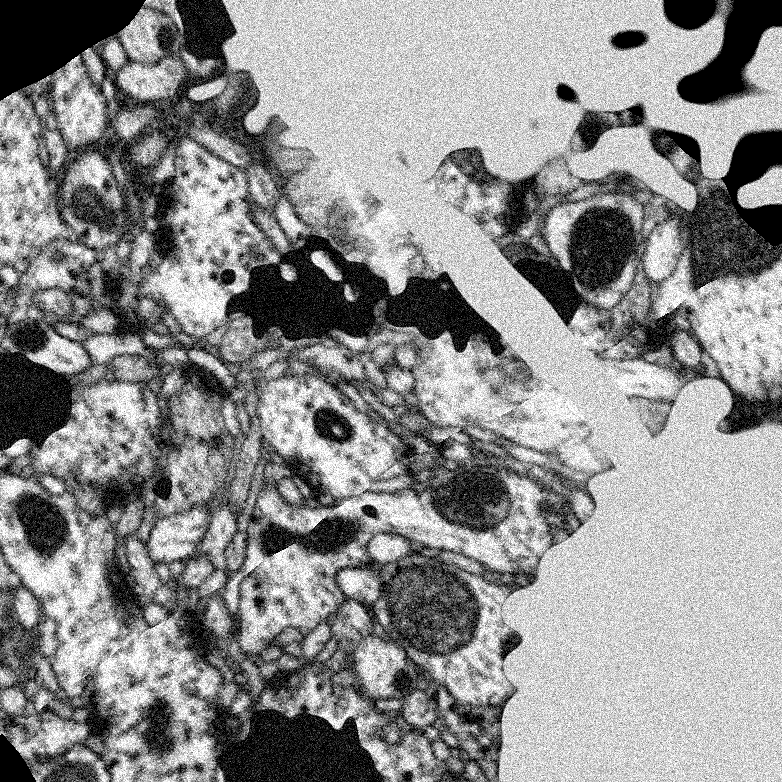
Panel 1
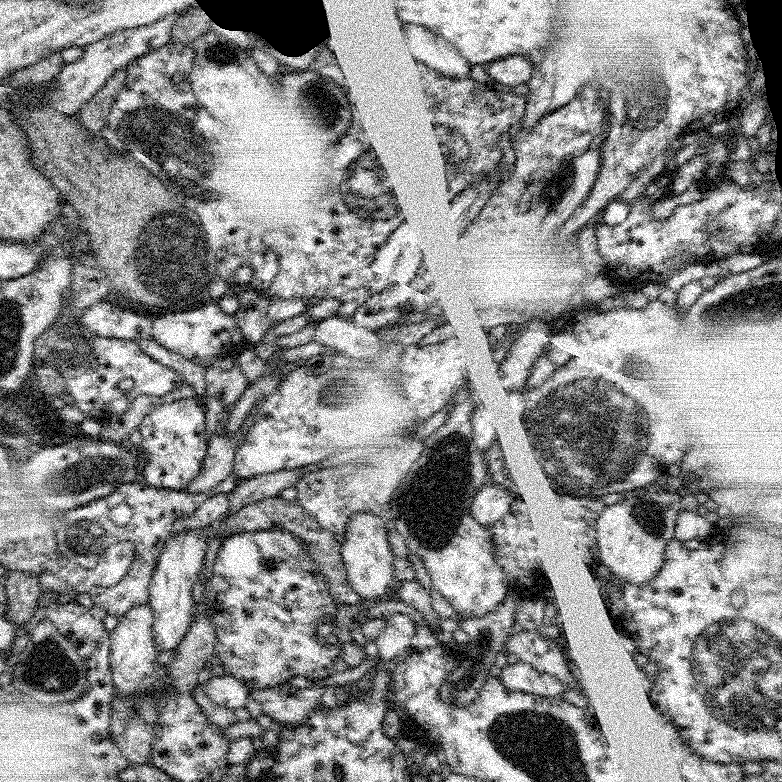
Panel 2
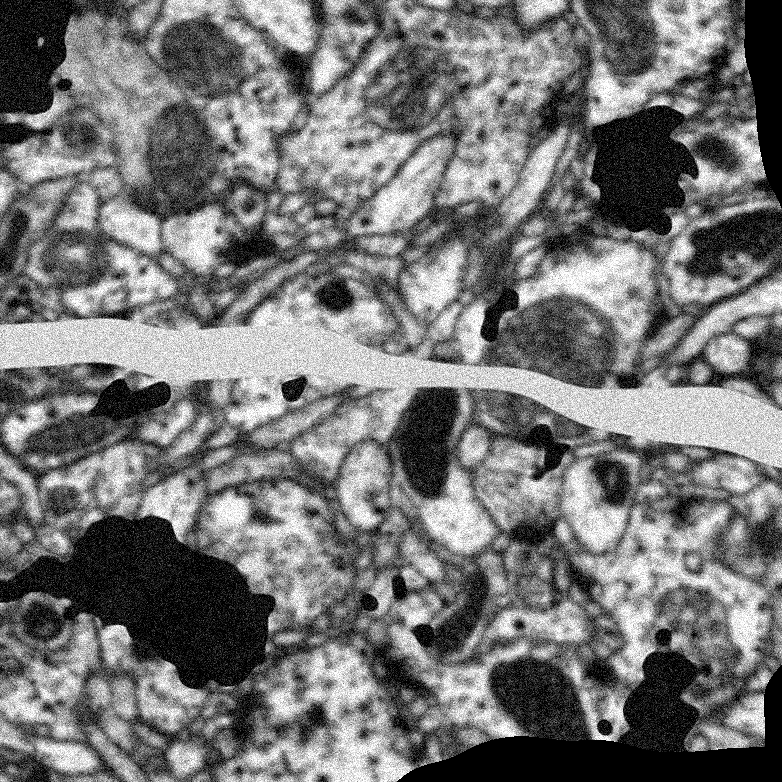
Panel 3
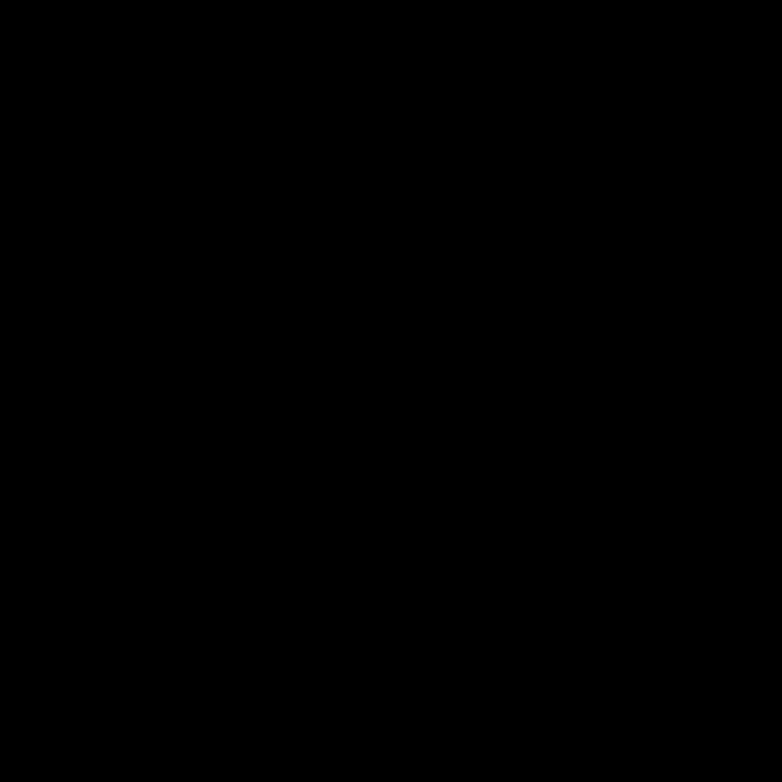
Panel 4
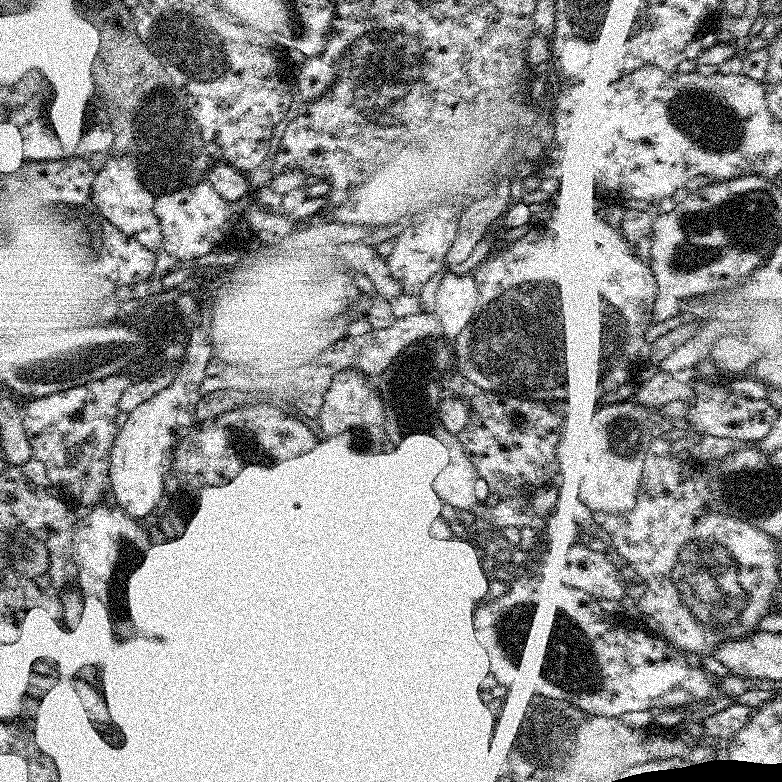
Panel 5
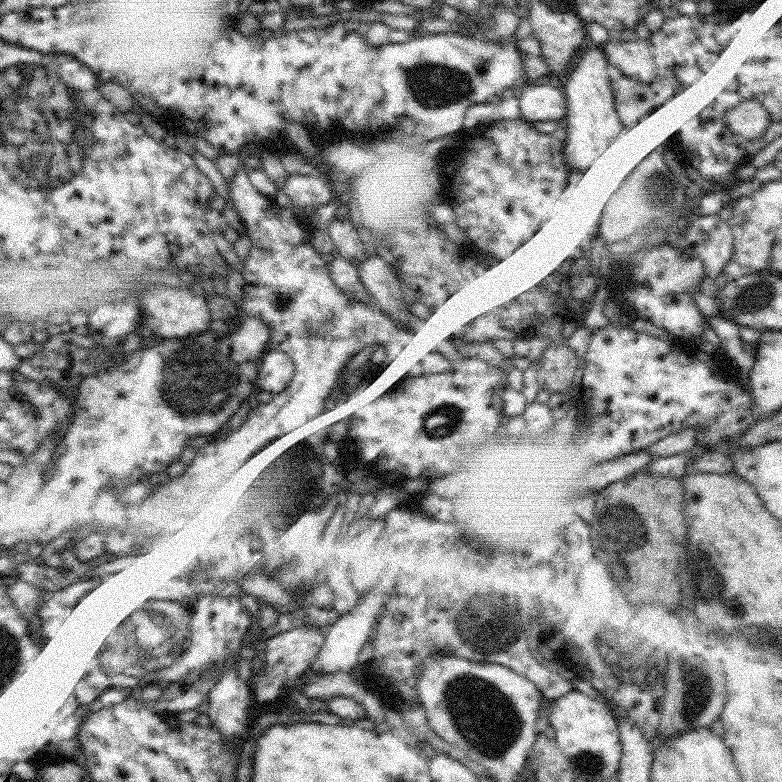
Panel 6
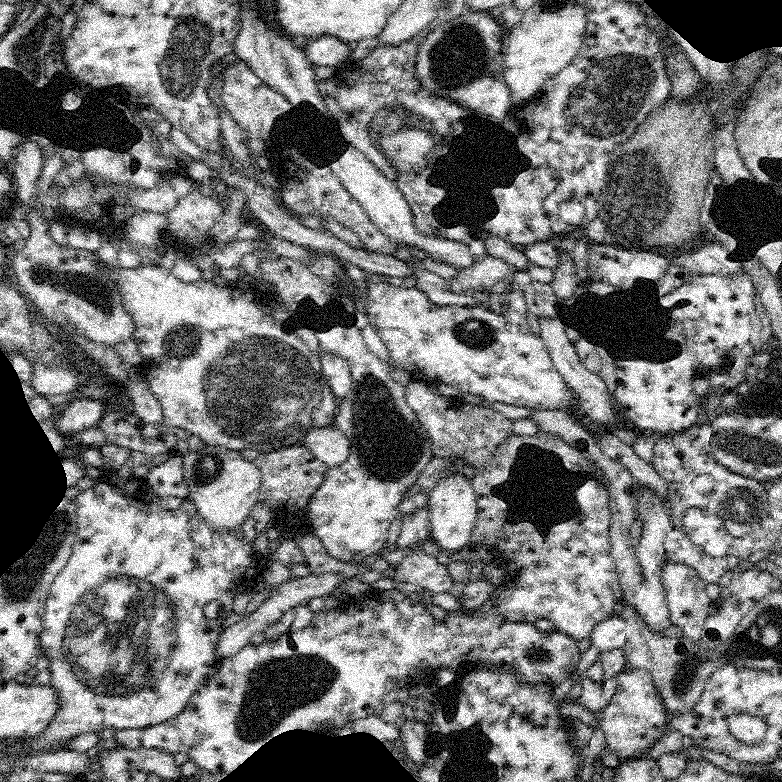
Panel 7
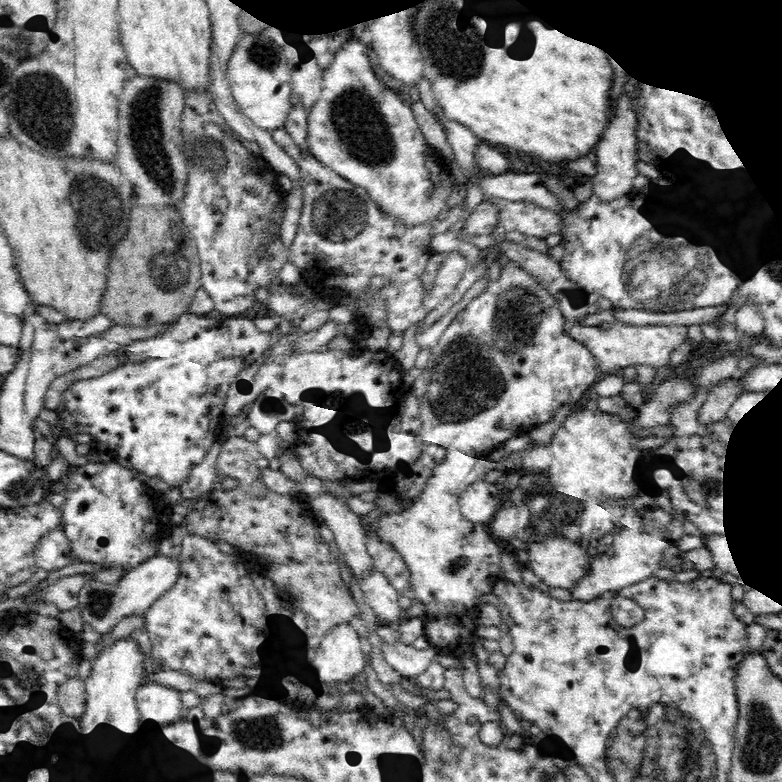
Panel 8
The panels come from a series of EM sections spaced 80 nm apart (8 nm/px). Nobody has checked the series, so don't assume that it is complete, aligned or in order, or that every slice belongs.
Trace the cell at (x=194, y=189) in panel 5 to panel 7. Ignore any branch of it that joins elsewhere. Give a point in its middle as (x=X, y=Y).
(x=626, y=270)

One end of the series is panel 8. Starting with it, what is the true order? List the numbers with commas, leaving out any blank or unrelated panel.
8, 6, 1, 7, 2, 3, 5

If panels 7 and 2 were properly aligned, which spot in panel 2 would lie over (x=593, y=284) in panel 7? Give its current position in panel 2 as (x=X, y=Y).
(x=224, y=346)

